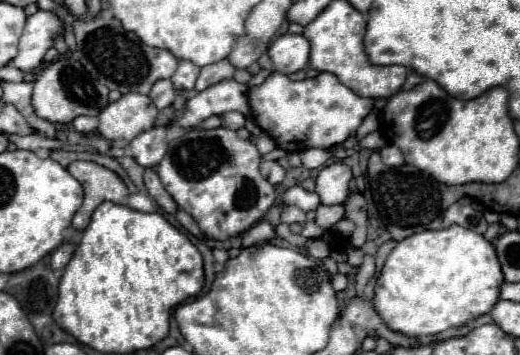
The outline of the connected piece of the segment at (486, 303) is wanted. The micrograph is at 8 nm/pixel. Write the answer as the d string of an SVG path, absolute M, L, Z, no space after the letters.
M451 225L439 231L421 231L397 243L397 247L389 253L383 271L375 285L373 305L381 319L403 335L421 337L421 335L437 335L449 327L461 327L479 315L485 315L499 301L503 275L501 265L495 253L495 247L479 233Z

